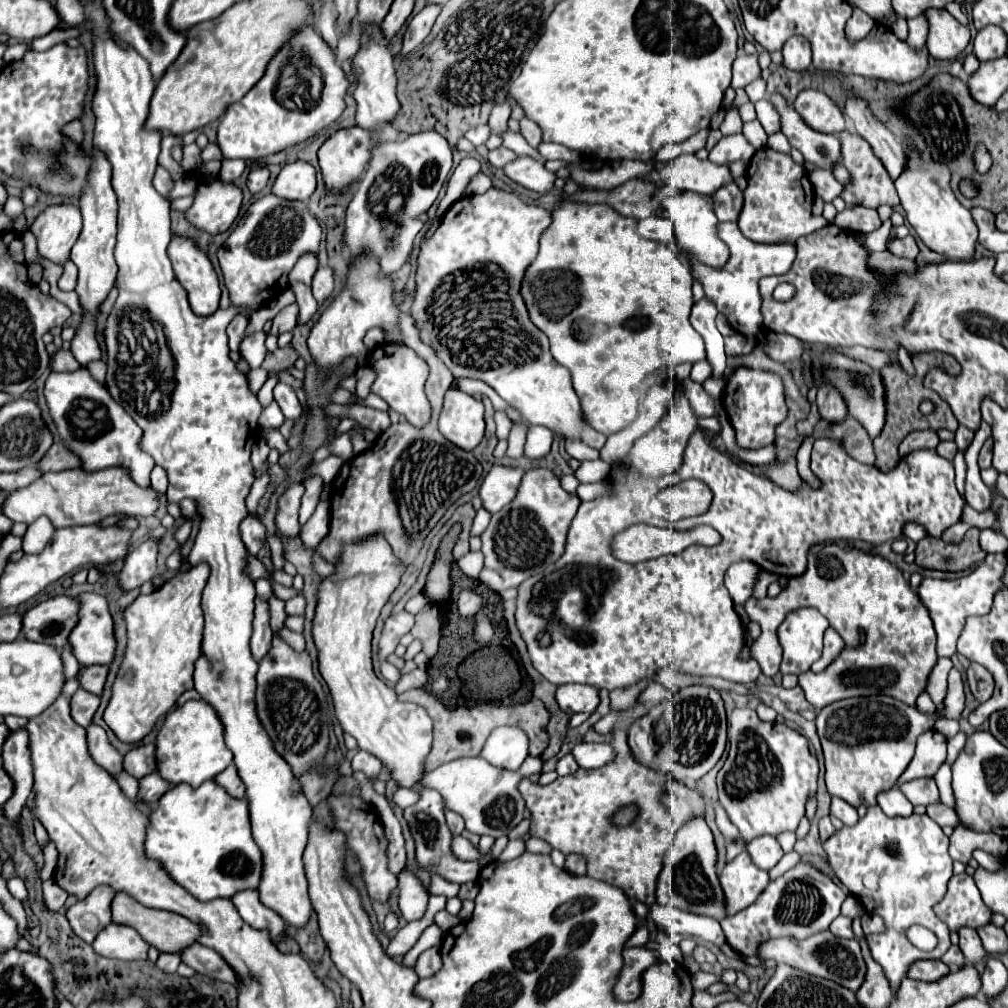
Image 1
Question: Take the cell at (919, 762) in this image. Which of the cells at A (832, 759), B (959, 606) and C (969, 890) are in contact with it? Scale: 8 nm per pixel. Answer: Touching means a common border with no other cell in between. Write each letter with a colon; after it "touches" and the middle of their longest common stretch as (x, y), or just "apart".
A: touches (912, 756)
B: apart
C: apart

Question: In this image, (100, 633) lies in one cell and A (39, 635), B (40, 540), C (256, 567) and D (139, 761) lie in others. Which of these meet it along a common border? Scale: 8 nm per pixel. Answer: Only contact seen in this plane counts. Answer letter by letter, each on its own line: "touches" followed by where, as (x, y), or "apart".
A: touches (76, 620)
B: apart
C: apart
D: apart

